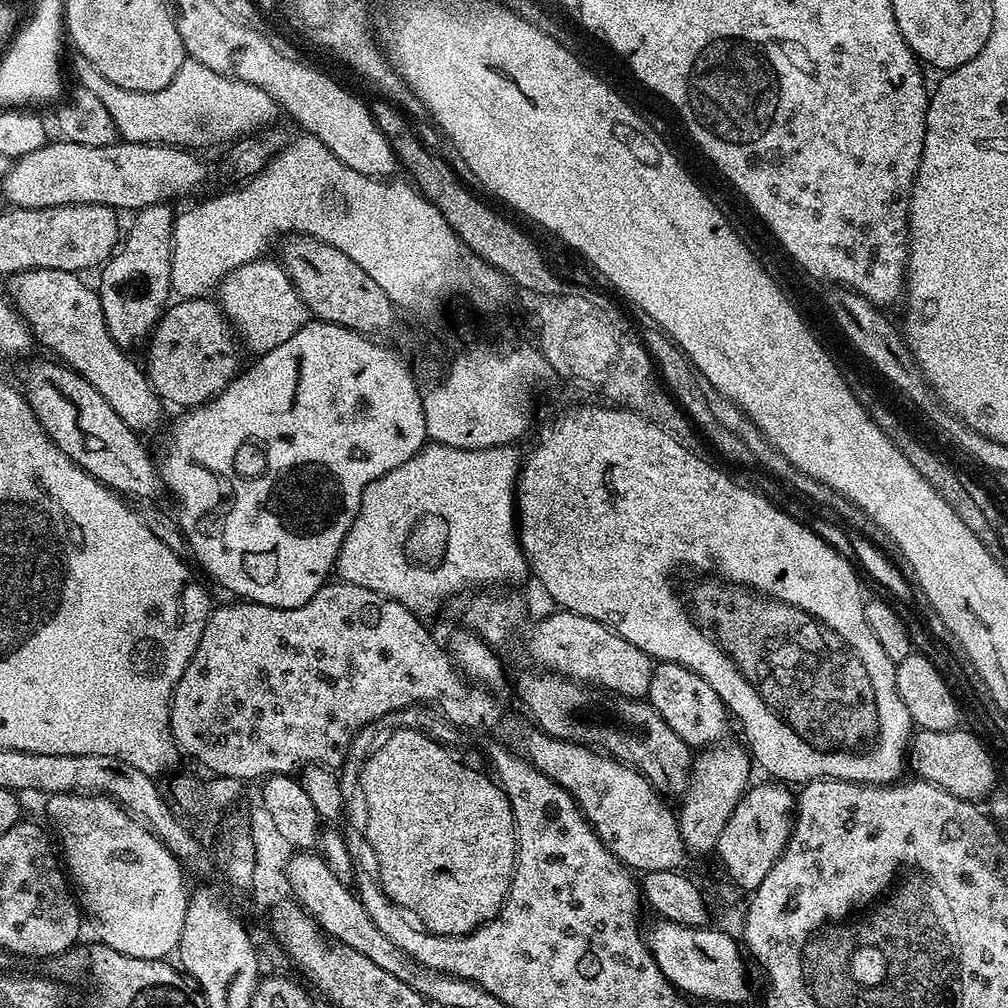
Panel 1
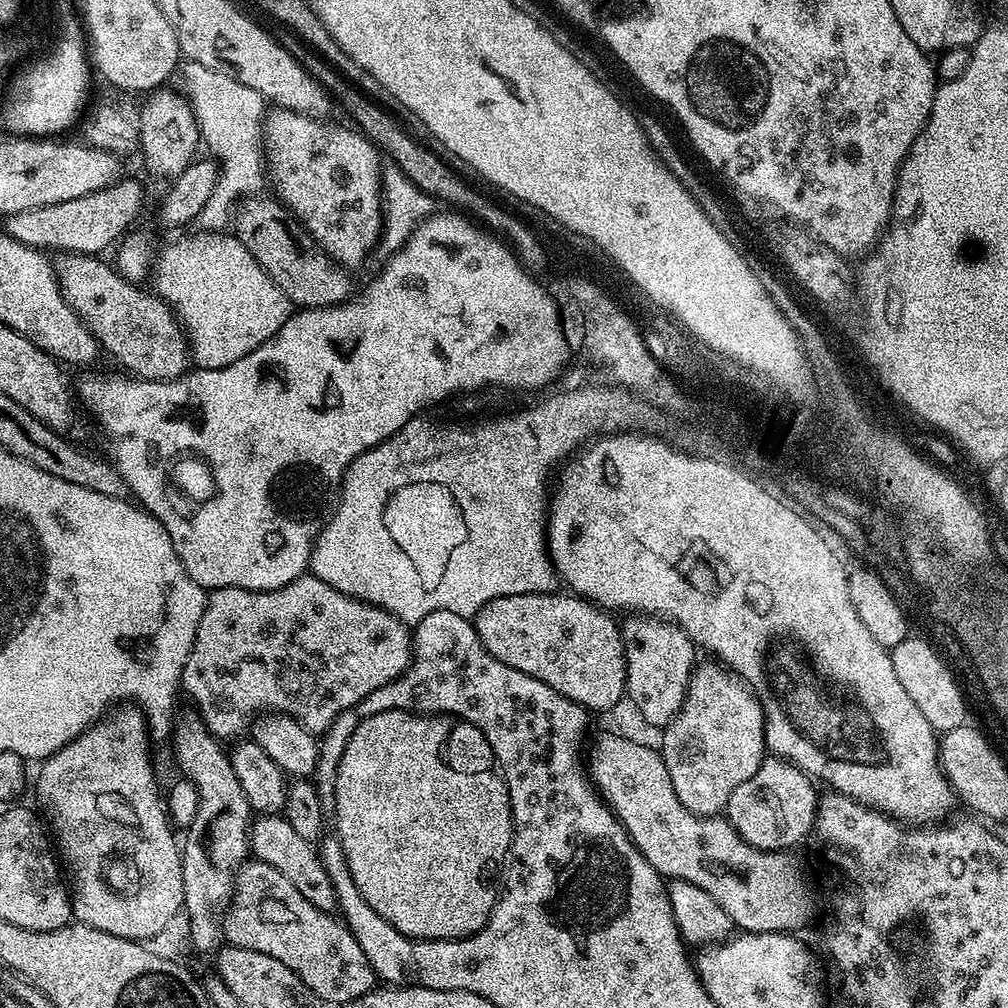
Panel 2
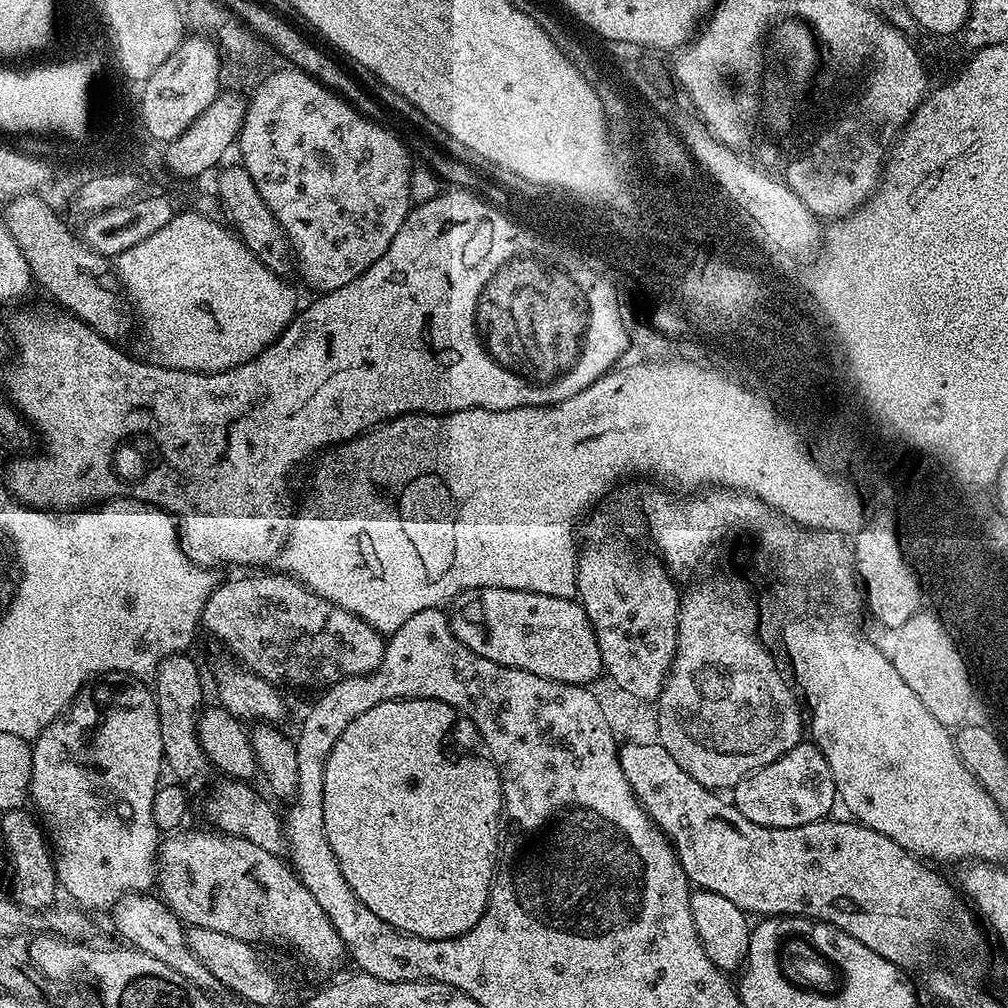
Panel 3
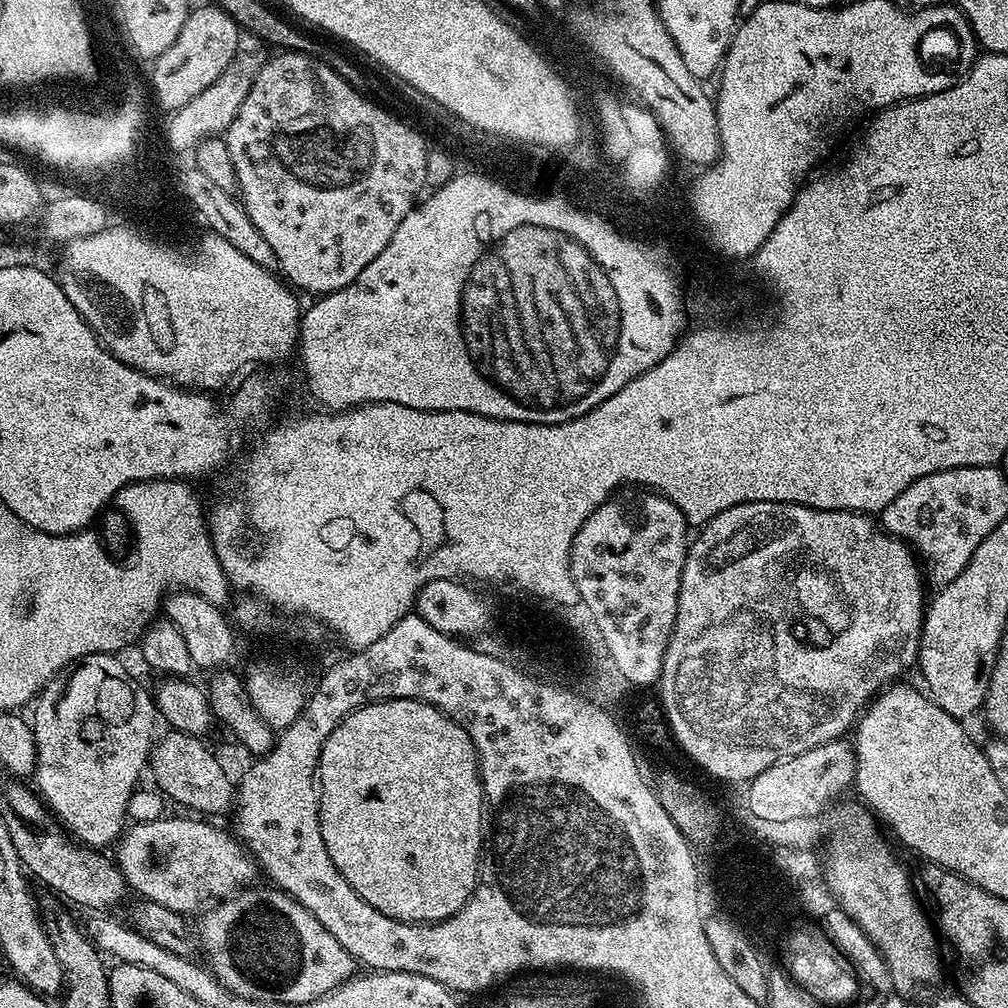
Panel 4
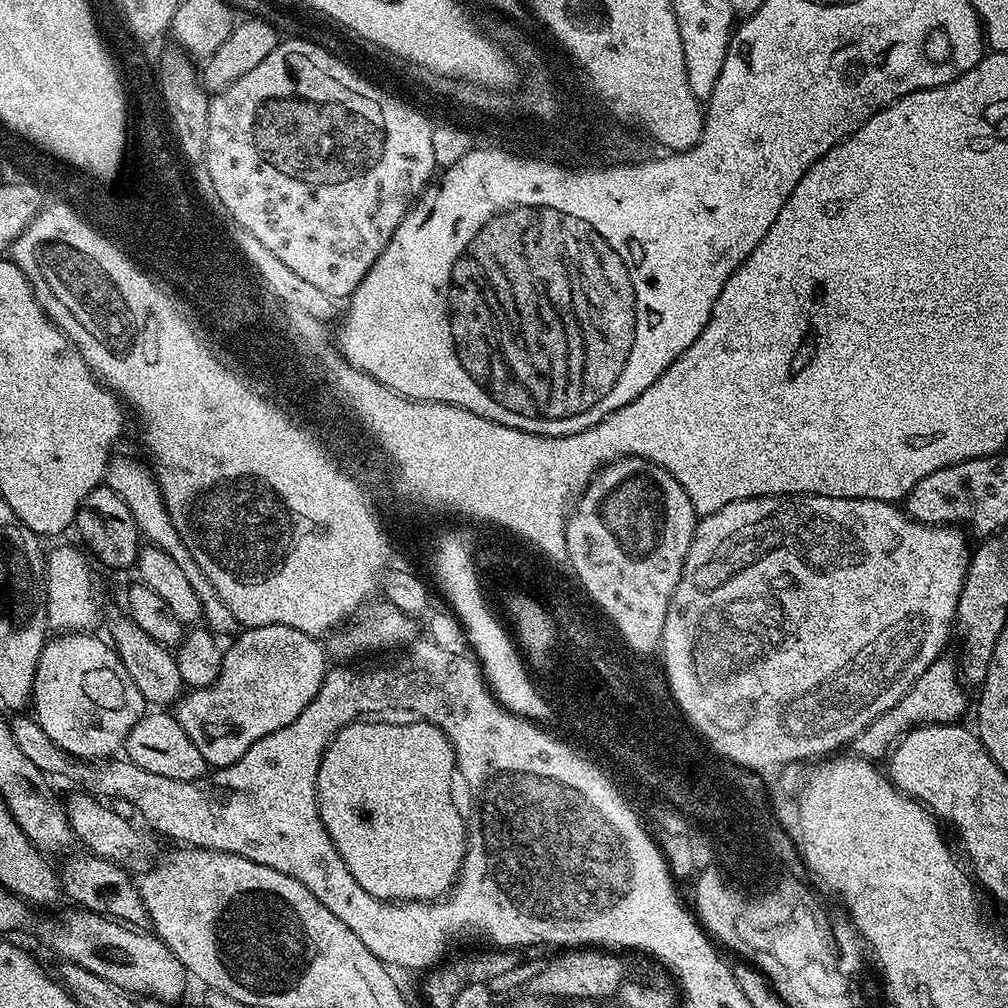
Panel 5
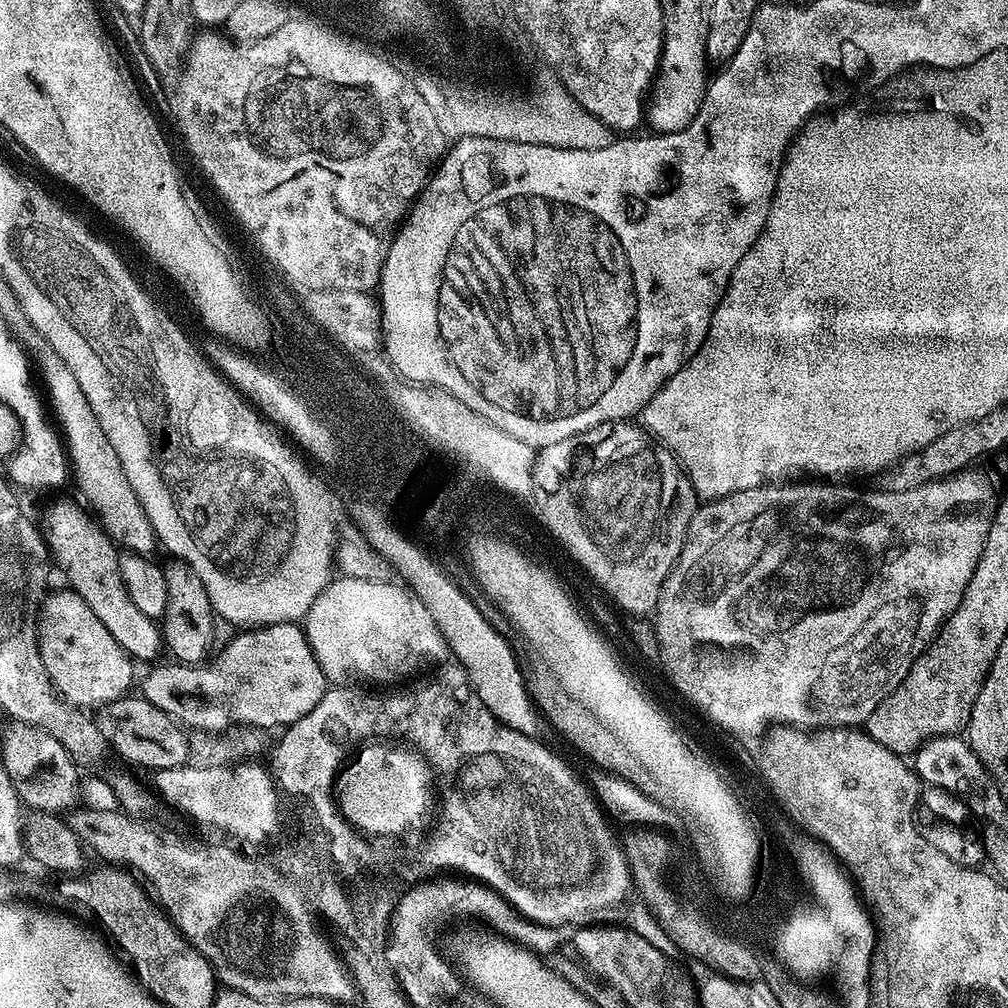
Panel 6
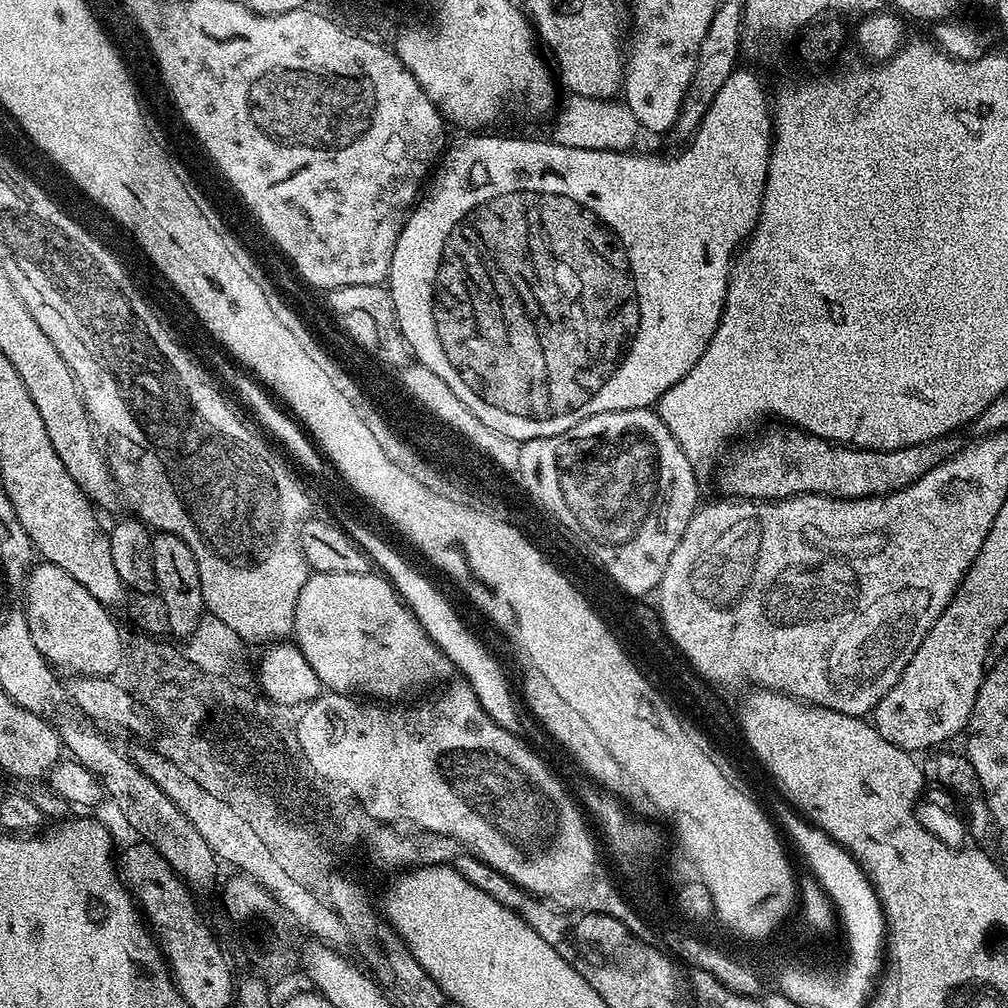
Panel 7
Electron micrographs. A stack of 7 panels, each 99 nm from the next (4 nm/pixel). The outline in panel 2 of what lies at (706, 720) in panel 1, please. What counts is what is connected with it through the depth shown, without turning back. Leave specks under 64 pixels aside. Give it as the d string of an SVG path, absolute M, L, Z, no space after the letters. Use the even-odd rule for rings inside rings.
M632 614L627 619L620 624L626 658L626 696L646 723L663 730L684 705L692 669L698 663L698 649L674 622L643 614Z

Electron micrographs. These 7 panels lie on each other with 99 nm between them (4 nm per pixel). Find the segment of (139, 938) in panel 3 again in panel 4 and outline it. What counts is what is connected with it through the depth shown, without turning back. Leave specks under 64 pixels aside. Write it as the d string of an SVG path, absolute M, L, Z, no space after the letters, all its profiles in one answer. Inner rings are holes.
M8 782L4 788L3 816L8 824L10 839L23 867L33 872L48 888L60 896L92 910L108 910L130 889L124 875L111 859L99 851L84 847L64 830L64 825L48 810L47 804L24 782Z

